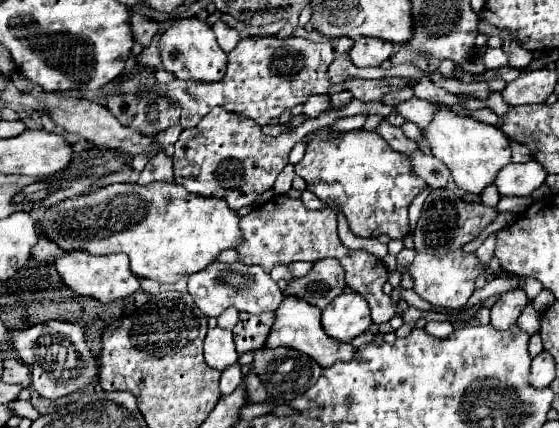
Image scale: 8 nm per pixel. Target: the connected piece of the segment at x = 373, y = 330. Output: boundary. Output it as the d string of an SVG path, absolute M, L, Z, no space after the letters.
M371 324L361 336L357 336L357 340L353 340L351 344L355 346L355 348L361 348L361 346L365 346L365 344L369 344L369 342L373 342L373 338L379 334L379 326L377 324Z

